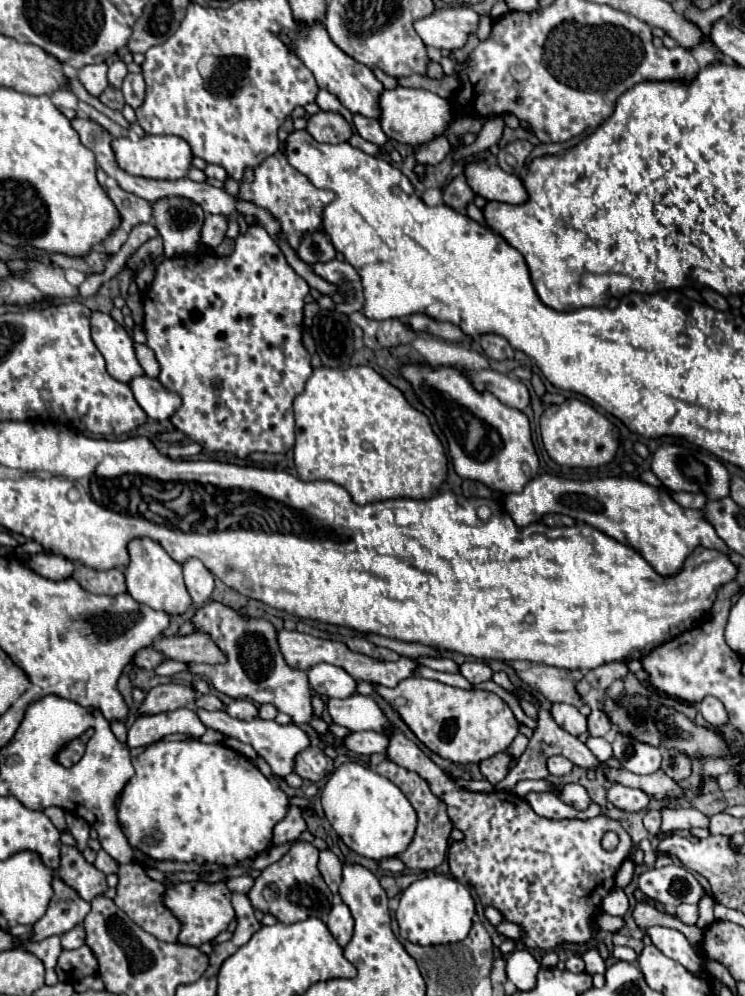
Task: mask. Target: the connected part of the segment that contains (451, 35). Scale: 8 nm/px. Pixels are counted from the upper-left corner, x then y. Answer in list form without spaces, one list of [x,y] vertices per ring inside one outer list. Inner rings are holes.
[[[449,7],[415,21],[415,31],[425,45],[441,51],[455,51],[467,43],[469,35],[477,31],[477,25],[479,15],[471,7]]]

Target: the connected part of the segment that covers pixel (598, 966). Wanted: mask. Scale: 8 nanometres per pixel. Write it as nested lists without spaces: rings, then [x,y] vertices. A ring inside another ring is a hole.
[[[591,949],[591,951],[587,951],[587,953],[583,955],[583,961],[585,961],[585,965],[587,965],[587,971],[589,971],[591,975],[595,975],[595,973],[605,973],[605,969],[607,969],[597,949]]]

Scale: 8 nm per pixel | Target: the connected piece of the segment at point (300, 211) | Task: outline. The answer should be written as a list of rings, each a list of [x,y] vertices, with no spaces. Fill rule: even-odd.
[[[279,151],[277,155],[269,157],[267,161],[263,161],[257,169],[255,169],[255,181],[241,183],[239,189],[239,197],[253,201],[265,209],[269,209],[281,223],[281,231],[287,237],[289,245],[293,249],[297,249],[297,245],[301,243],[301,237],[305,231],[317,231],[323,229],[321,227],[321,215],[323,215],[323,207],[329,203],[329,191],[323,189],[315,189],[307,177],[303,177],[301,173],[297,173],[285,159],[285,155]]]

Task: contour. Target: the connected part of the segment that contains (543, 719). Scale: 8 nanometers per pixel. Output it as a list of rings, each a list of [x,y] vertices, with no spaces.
[[[539,709],[537,729],[535,729],[535,733],[533,733],[533,737],[531,737],[531,741],[529,741],[527,751],[519,757],[519,761],[515,763],[515,767],[507,773],[507,777],[505,777],[495,789],[497,789],[497,791],[511,791],[513,785],[515,785],[517,781],[521,781],[521,779],[545,779],[545,777],[549,775],[545,763],[547,763],[547,759],[549,759],[551,755],[565,755],[575,767],[581,767],[581,769],[599,769],[599,767],[603,767],[603,763],[585,747],[585,743],[581,743],[575,735],[567,733],[565,729],[561,729],[561,727],[553,721],[553,717],[551,717],[549,711]]]

